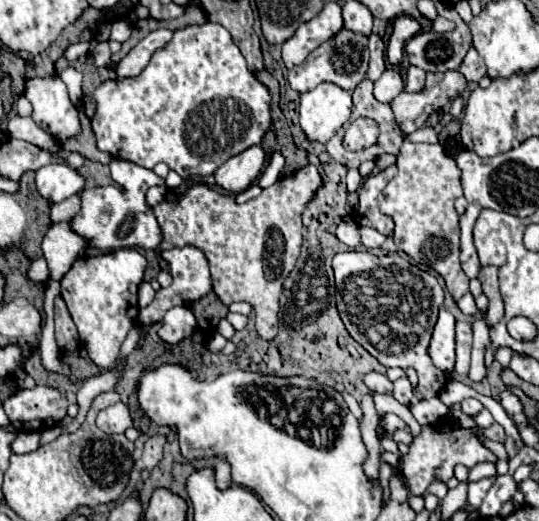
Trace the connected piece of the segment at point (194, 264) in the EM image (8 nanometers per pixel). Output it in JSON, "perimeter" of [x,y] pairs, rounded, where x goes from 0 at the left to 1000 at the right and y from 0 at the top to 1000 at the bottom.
{"perimeter":[[[325,474],[317,482],[299,482],[299,493],[310,501],[314,509],[314,524],[321,532],[317,547],[291,559],[288,574],[280,578],[280,585],[273,585],[269,593],[258,597],[258,620],[291,620],[302,612],[302,605],[310,601],[310,593],[325,589],[325,585],[347,585],[362,574],[373,574],[377,566],[384,566],[391,559],[391,532],[388,532],[388,512],[384,512],[384,497],[380,489],[365,478],[365,474]]]}

